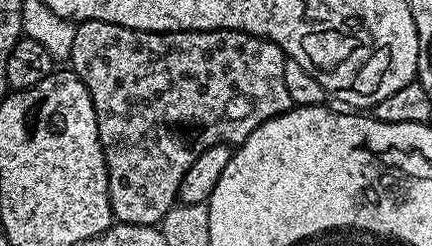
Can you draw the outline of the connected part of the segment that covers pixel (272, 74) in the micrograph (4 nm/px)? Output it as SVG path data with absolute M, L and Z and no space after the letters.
M91 20L77 26L75 44L71 44L71 52L67 59L77 79L85 85L91 96L91 104L95 108L95 120L99 124L99 140L105 153L105 167L109 177L109 199L113 209L113 217L118 223L126 226L157 226L162 216L177 202L179 180L195 164L198 156L203 156L207 148L212 146L228 146L236 148L259 124L293 109L293 101L287 92L287 84L283 80L283 68L286 57L282 50L268 38L256 38L254 34L244 34L242 30L136 30L119 24L111 24L103 20Z

